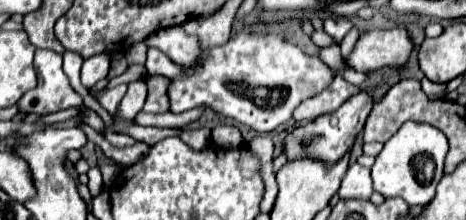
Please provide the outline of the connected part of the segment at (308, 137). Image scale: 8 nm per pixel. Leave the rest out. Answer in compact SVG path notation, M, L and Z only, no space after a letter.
M363 90L357 96L351 96L339 110L319 116L317 120L307 122L303 126L297 126L293 132L287 132L283 140L283 154L287 156L289 162L299 158L313 158L313 160L321 160L325 168L335 166L335 162L341 160L355 144L355 138L363 130L365 120L371 112L371 106L373 106L373 94L369 90Z

